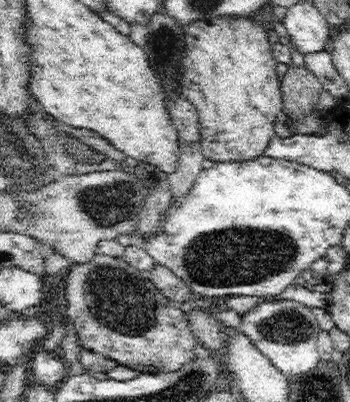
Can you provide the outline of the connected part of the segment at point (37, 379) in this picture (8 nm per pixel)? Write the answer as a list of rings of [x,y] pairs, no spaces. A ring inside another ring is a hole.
[[[47,351],[36,352],[28,364],[28,384],[36,386],[54,386],[60,384],[67,377],[62,358],[58,353]]]

